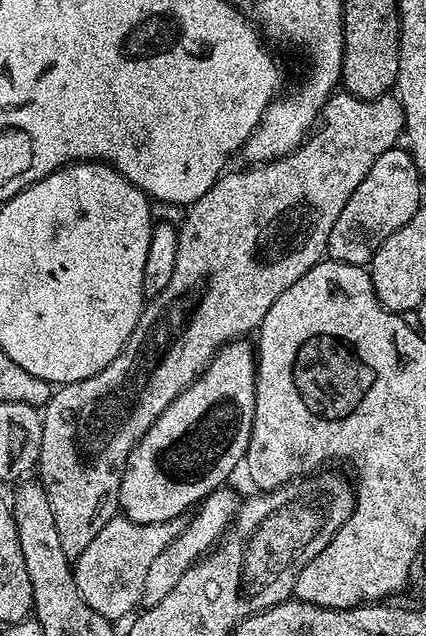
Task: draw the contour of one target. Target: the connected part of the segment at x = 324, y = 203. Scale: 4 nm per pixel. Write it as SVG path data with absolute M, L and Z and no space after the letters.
M333 92L328 102L324 104L324 108L320 110L320 119L314 131L309 132L307 139L296 148L296 152L288 154L287 157L280 157L277 161L266 161L253 164L251 167L244 167L248 169L240 169L237 173L225 172L214 183L214 187L210 187L210 191L206 191L206 195L202 195L202 199L187 206L184 222L178 227L180 234L178 260L174 263L174 275L170 275L170 283L166 283L166 291L162 291L145 304L130 339L126 339L120 354L102 372L85 381L75 381L69 385L59 386L53 392L47 405L43 406L42 447L38 462L38 480L44 486L46 499L50 499L50 511L54 511L54 527L58 527L58 535L62 539L62 551L66 551L69 559L80 557L82 551L86 547L90 547L90 539L94 539L94 535L98 535L98 531L102 531L102 527L106 527L106 523L110 523L110 519L117 516L116 500L120 496L120 475L124 472L124 465L128 461L130 451L134 451L134 447L142 439L142 435L146 435L146 431L150 431L150 427L156 422L158 415L162 415L162 411L169 403L175 397L179 397L180 392L203 373L206 366L211 363L217 349L221 349L230 341L247 338L249 336L247 333L251 329L252 332L259 330L262 319L274 303L274 299L278 299L278 295L282 295L282 291L286 291L286 287L290 287L290 283L298 283L298 279L302 279L302 275L306 275L306 271L310 271L310 267L325 260L330 231L334 227L334 223L338 223L338 215L342 215L342 207L346 207L350 195L354 195L354 191L358 191L358 183L362 183L362 179L366 179L370 167L374 167L374 159L378 159L378 155L386 155L386 151L397 148L399 141L396 140L399 137L401 140L404 132L404 108L399 97L385 95L376 97L372 101L364 101L360 97L354 96L353 93Z

